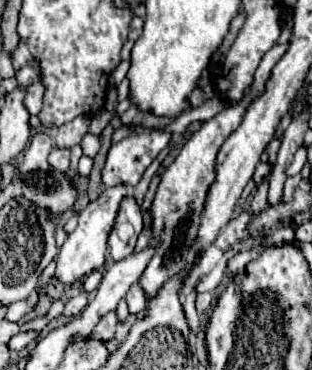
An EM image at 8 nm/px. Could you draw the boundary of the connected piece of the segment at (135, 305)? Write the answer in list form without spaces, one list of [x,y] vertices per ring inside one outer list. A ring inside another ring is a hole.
[[[135,283],[135,285],[129,289],[129,293],[127,293],[125,301],[127,301],[127,305],[129,305],[129,311],[131,311],[133,315],[141,313],[141,311],[145,309],[145,301],[147,301],[143,287],[141,287],[139,283]]]

